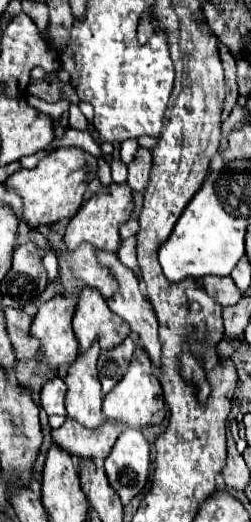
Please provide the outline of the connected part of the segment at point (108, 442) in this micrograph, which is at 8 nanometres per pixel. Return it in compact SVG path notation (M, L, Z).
M65 419L65 423L53 431L53 441L61 445L67 453L77 459L93 459L97 465L109 455L113 443L121 435L121 423L105 421L97 431L89 431L89 427L81 427L81 423L73 423L73 419Z

